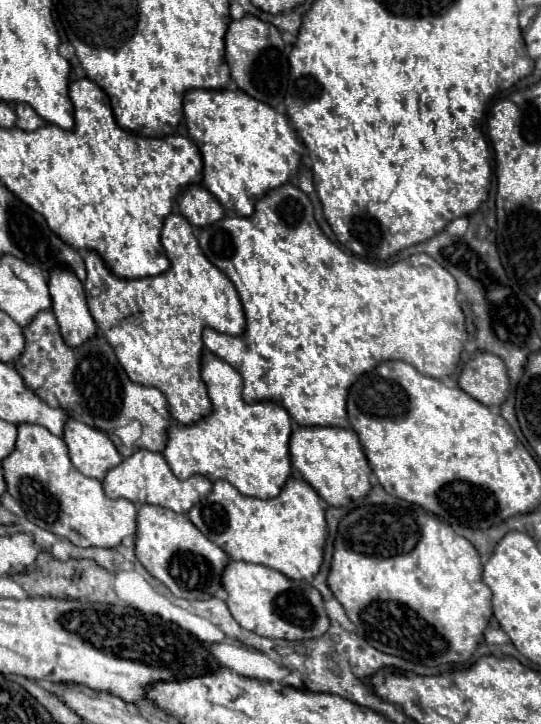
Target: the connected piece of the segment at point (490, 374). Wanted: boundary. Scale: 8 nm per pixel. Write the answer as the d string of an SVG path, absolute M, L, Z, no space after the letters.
M478 352L474 360L466 362L458 386L484 406L498 408L508 398L510 380L504 362L498 356Z

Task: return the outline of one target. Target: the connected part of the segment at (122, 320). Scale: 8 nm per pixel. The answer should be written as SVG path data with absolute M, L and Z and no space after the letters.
M170 214L164 220L162 228L162 246L166 248L170 270L158 276L150 278L138 278L138 280L126 280L114 276L108 266L102 262L102 258L96 252L84 252L84 262L88 270L88 278L84 282L88 308L92 312L92 318L102 332L102 336L112 346L120 366L126 370L128 378L136 384L154 386L162 390L162 394L168 400L170 414L178 424L194 424L206 416L212 414L212 402L206 392L206 384L200 376L202 356L206 354L204 342L202 342L202 330L212 328L222 334L230 336L242 336L246 330L246 316L242 310L240 296L234 288L234 284L228 280L224 272L220 272L214 264L208 262L204 252L198 246L198 238L194 236L194 228L182 214Z

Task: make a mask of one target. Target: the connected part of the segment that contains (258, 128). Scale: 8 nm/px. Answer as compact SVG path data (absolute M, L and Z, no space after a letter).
M190 90L184 96L184 116L190 138L202 154L202 186L230 210L228 214L252 214L254 204L268 190L298 174L302 144L288 118L242 90Z

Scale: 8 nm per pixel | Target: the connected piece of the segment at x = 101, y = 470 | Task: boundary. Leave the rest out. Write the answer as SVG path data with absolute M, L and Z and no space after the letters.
M68 420L64 442L70 450L72 464L86 476L102 480L106 472L122 462L108 434L86 426L78 420Z

